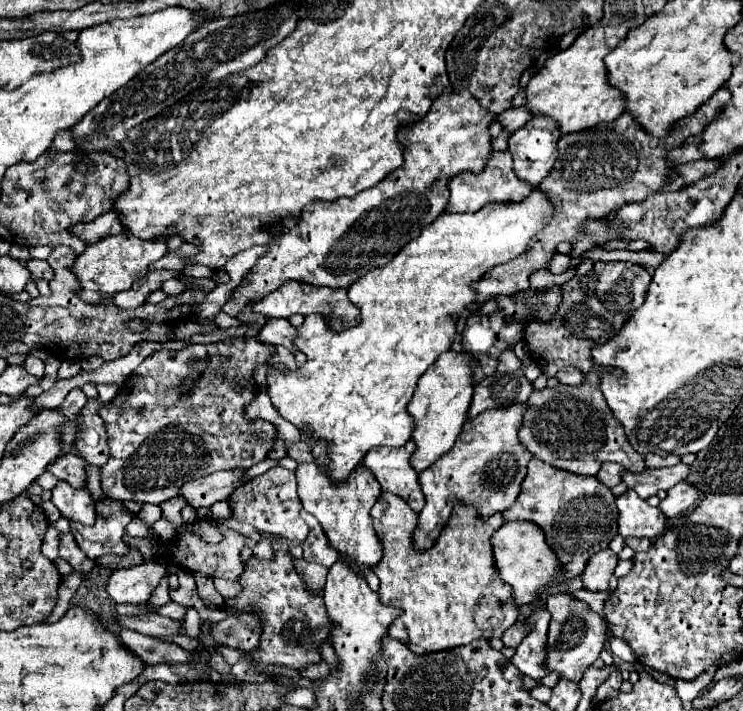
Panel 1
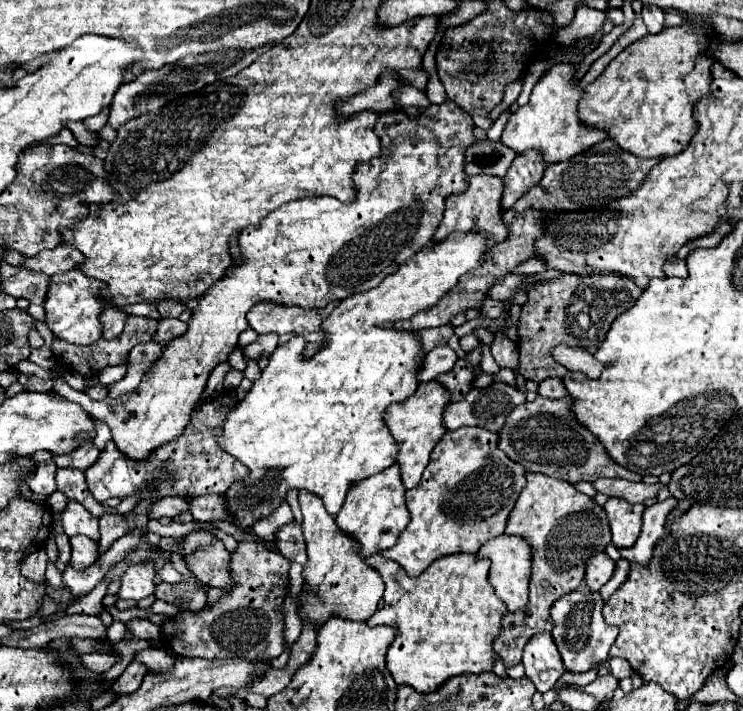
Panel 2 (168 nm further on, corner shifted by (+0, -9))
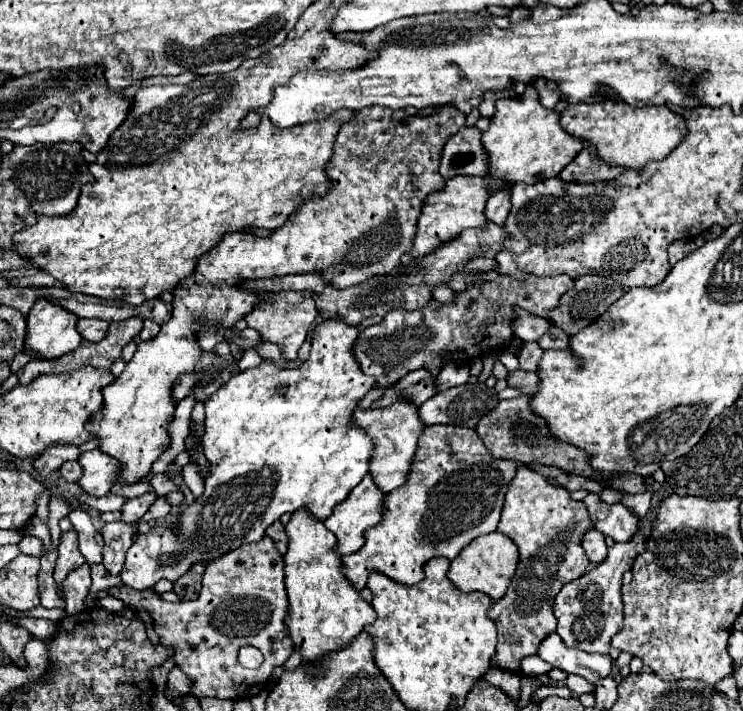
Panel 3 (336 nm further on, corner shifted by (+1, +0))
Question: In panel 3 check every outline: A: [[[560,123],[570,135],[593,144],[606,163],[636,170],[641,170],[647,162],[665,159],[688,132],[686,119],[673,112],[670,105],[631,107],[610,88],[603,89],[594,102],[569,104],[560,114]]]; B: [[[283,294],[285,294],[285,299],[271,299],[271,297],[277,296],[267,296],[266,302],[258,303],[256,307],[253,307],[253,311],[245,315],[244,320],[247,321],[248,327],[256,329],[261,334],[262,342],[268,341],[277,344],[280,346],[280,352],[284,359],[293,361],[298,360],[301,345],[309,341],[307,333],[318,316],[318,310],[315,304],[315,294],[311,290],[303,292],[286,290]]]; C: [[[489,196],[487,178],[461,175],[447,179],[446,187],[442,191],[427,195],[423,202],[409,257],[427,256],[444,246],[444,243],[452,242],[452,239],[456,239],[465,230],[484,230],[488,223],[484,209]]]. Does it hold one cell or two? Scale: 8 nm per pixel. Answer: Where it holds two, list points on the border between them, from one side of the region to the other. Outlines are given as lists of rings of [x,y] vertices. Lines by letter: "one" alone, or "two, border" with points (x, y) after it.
A: one
B: one
C: one

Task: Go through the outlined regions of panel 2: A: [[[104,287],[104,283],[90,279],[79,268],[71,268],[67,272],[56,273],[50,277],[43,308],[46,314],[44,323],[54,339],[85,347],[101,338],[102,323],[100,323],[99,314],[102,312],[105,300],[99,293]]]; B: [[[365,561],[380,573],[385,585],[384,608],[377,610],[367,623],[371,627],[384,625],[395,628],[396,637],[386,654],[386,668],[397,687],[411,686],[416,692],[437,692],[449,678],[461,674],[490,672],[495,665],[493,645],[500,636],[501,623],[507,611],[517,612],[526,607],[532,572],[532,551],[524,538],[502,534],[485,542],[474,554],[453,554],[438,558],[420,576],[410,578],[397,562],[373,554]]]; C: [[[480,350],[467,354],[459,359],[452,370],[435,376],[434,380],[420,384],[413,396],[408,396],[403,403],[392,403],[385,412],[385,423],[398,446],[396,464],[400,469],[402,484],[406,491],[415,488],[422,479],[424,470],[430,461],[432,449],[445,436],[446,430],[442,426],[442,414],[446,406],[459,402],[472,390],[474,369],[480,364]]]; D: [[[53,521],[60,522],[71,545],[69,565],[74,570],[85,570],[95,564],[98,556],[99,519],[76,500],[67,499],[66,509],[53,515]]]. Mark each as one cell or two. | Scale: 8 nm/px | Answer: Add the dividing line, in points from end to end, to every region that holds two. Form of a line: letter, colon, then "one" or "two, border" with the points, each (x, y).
A: one
B: two, border (474, 555), (478, 558), (485, 558), (489, 562), (487, 581), (507, 610)
C: two, border (434, 380), (448, 392), (450, 402)
D: two, border (69, 537), (82, 534), (96, 543)

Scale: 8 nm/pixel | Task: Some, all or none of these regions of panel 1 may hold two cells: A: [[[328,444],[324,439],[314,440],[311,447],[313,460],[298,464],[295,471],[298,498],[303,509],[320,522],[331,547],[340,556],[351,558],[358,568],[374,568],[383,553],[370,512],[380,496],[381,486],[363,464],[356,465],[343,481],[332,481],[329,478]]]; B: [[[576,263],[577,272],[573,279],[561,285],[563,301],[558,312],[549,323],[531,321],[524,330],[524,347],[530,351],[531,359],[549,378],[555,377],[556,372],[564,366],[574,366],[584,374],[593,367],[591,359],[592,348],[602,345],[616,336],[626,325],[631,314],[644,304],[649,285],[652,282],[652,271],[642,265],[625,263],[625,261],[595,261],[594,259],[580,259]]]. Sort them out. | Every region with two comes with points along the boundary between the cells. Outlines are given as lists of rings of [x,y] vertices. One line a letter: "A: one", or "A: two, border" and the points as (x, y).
A: one
B: one

